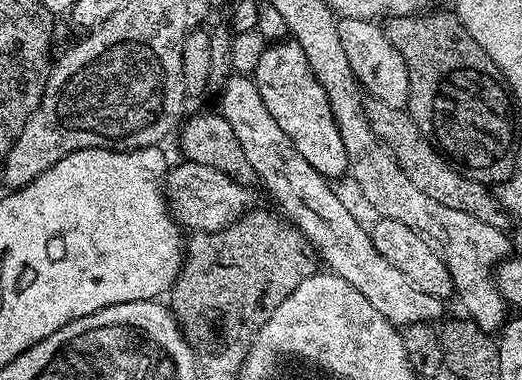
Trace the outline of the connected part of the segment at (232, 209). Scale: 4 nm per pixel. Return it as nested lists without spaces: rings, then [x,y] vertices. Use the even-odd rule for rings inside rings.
[[[191,160],[181,163],[176,165],[175,168],[173,165],[167,171],[164,177],[164,195],[174,219],[183,229],[193,230],[194,232],[219,232],[221,228],[227,228],[228,225],[241,220],[247,212],[255,207],[253,187],[238,183],[231,176],[226,176],[212,166],[204,166]]]

